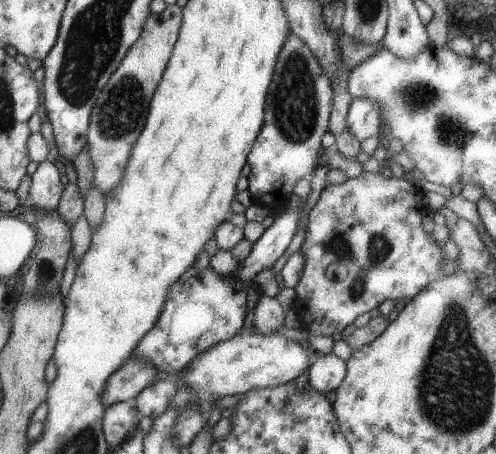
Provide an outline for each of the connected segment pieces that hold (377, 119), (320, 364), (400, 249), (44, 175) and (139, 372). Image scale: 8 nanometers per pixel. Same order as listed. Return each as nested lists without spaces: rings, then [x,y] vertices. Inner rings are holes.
[[[352,98],[345,119],[347,132],[357,140],[381,133],[381,116],[371,98]]]
[[[332,353],[321,355],[307,367],[309,387],[315,392],[327,394],[335,390],[345,376],[346,366],[341,359]]]
[[[361,172],[356,178],[346,179],[341,184],[325,185],[308,213],[303,242],[298,248],[303,257],[303,268],[294,286],[295,296],[290,309],[297,316],[299,328],[316,336],[340,333],[356,316],[378,308],[384,300],[407,303],[431,280],[444,276],[441,244],[421,229],[423,207],[423,192],[409,175],[385,178],[381,173]],[[329,264],[345,266],[345,278],[335,282],[328,280],[325,268]]]
[[[50,161],[38,163],[33,174],[31,174],[30,189],[28,192],[28,201],[32,208],[37,210],[57,210],[57,204],[61,200],[61,175],[57,166]]]
[[[127,359],[107,378],[101,394],[103,406],[133,400],[147,385],[153,382],[157,370],[145,360]]]

